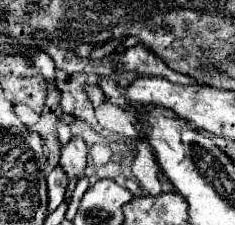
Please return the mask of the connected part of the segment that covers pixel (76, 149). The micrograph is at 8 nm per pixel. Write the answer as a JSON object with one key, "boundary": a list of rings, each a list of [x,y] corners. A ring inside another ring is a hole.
{"boundary":[[[74,139],[62,147],[62,157],[60,157],[60,167],[66,171],[68,179],[82,179],[86,173],[86,159],[88,159],[88,149],[82,139]]]}

